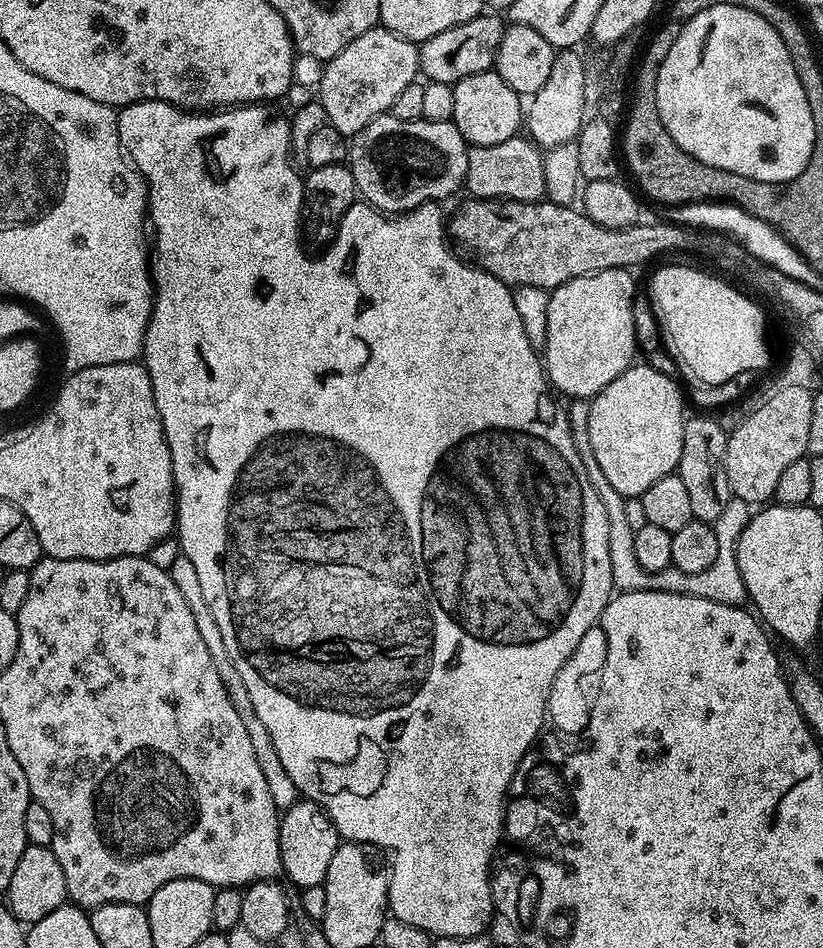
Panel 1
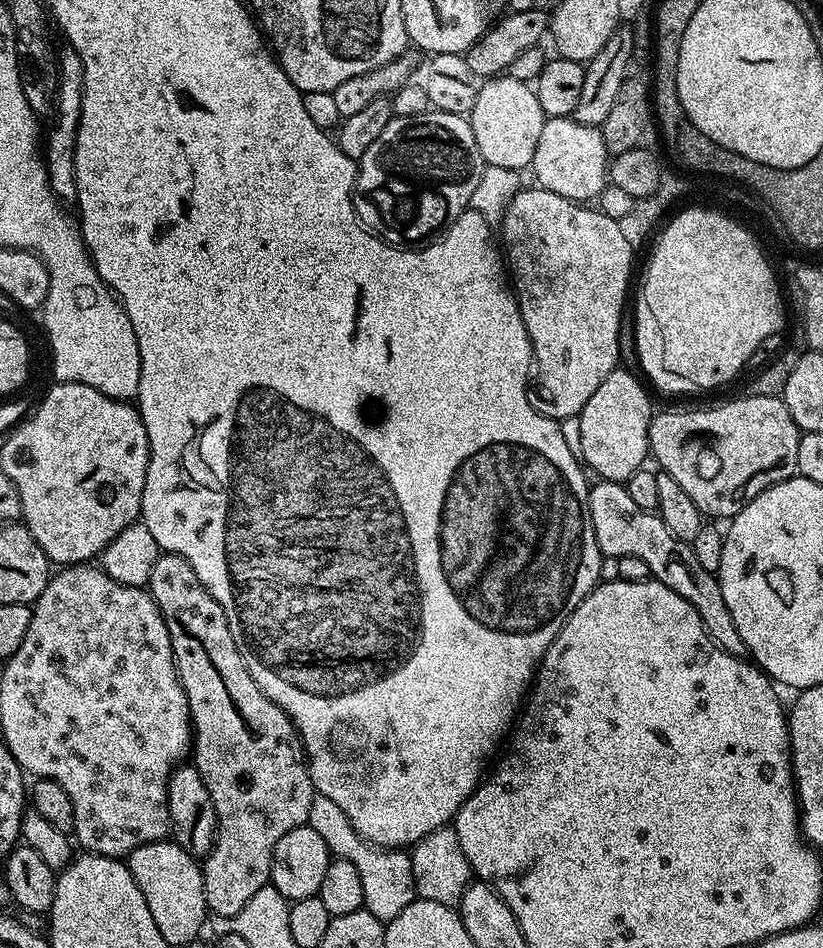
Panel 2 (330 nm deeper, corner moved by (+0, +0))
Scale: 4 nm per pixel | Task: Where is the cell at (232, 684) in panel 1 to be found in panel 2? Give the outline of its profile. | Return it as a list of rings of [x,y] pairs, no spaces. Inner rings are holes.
[[[319,794],[313,795],[307,827],[313,828],[322,837],[322,842],[326,842],[333,857],[354,862],[354,867],[362,878],[364,907],[370,914],[374,914],[374,918],[385,922],[398,918],[398,914],[402,914],[402,910],[406,910],[406,906],[417,899],[411,855],[404,850],[370,846],[368,841],[356,833],[354,826],[350,826],[350,818],[342,814],[342,810],[332,799]]]

